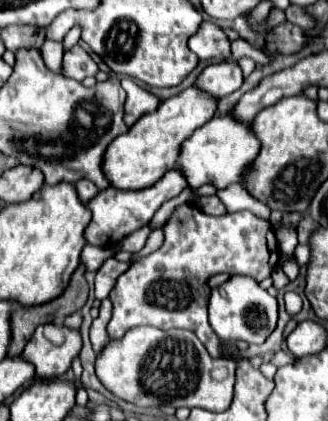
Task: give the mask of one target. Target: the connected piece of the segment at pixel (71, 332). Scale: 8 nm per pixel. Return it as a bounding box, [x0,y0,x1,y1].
[23,325,83,377]

